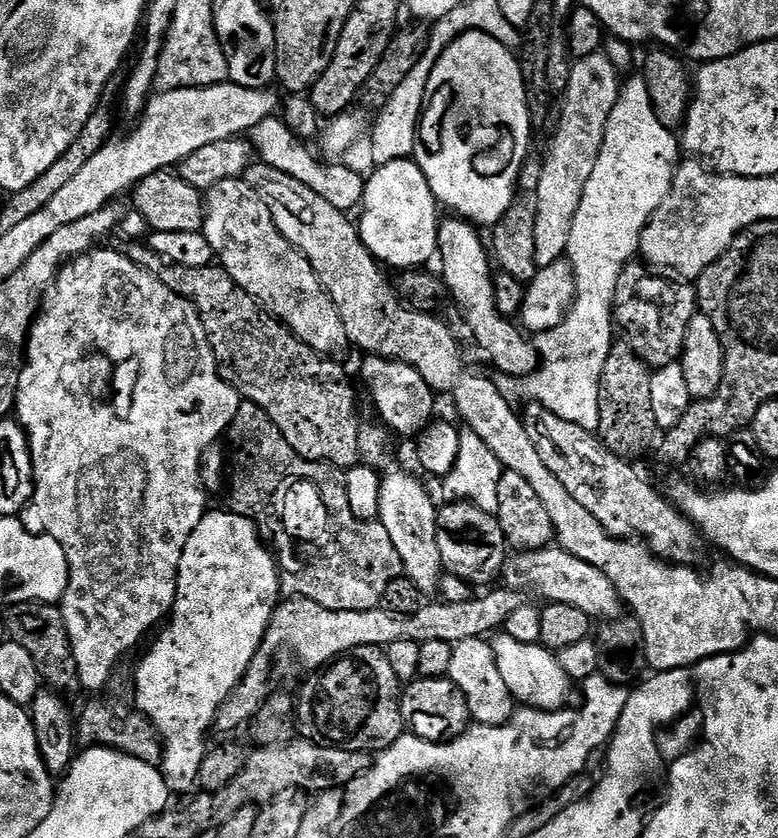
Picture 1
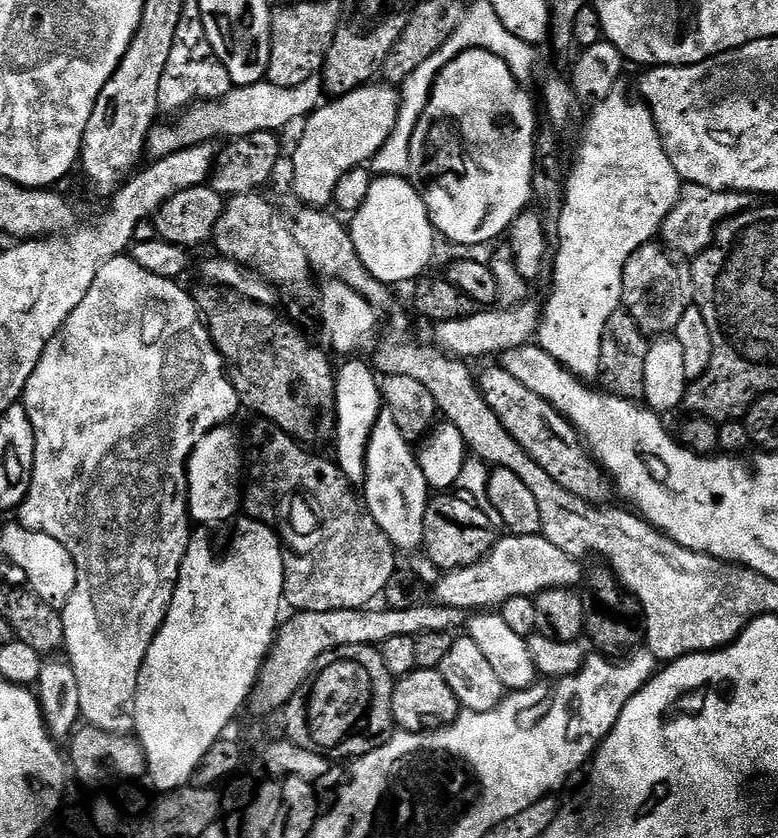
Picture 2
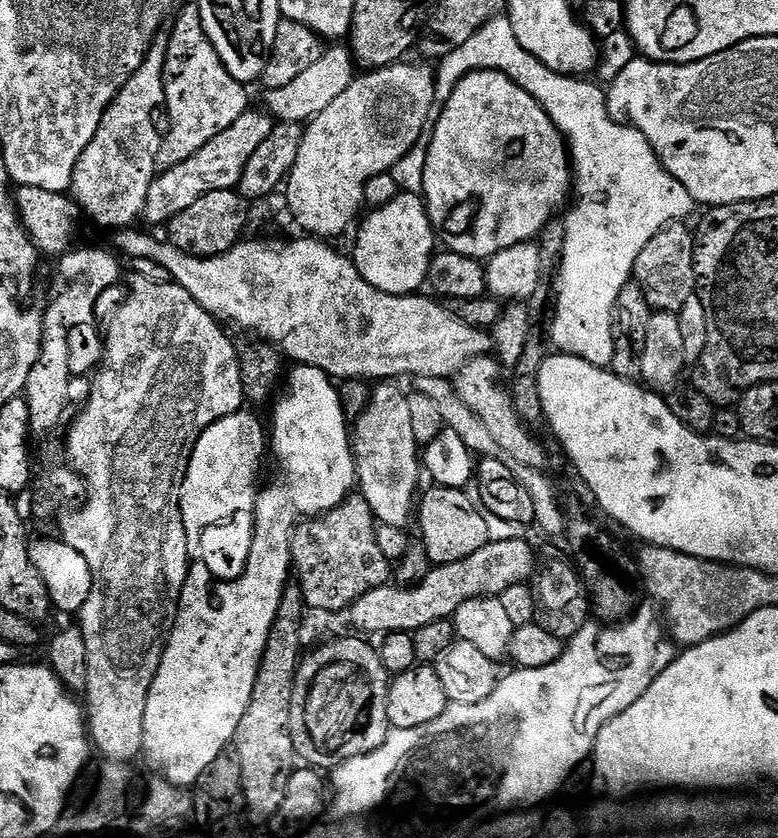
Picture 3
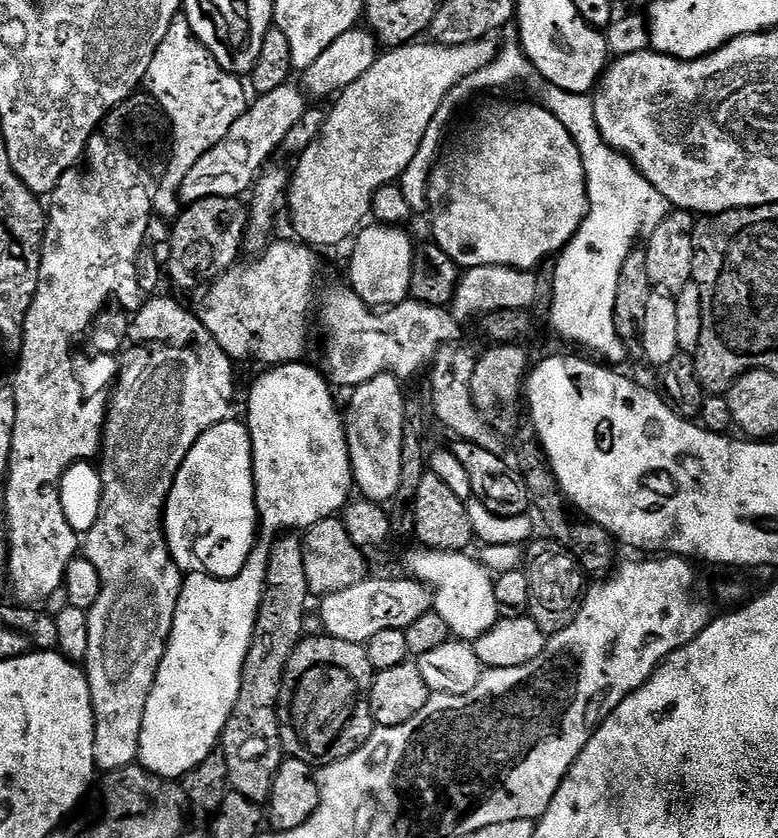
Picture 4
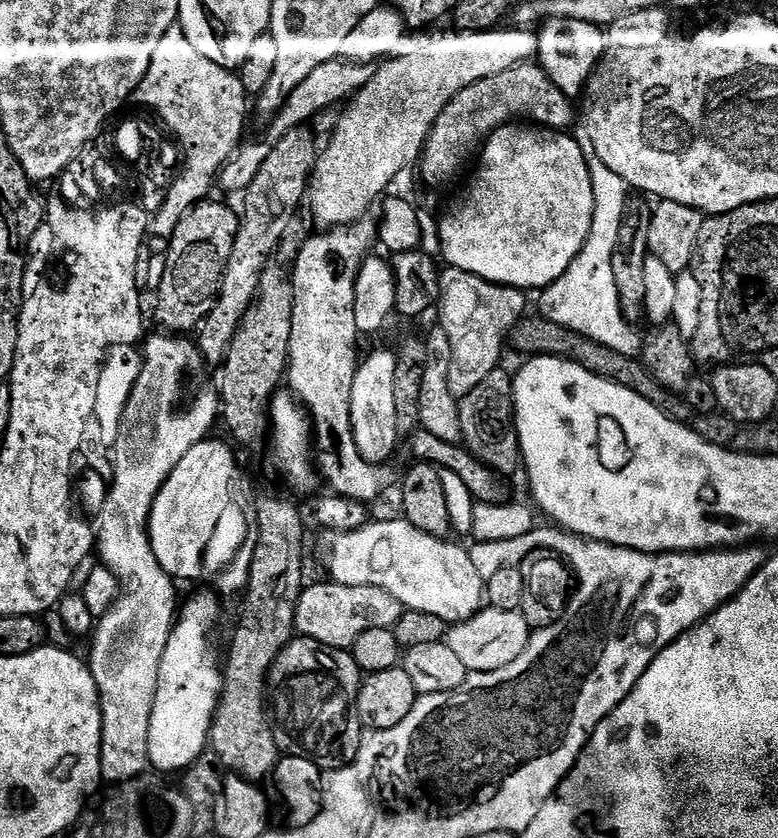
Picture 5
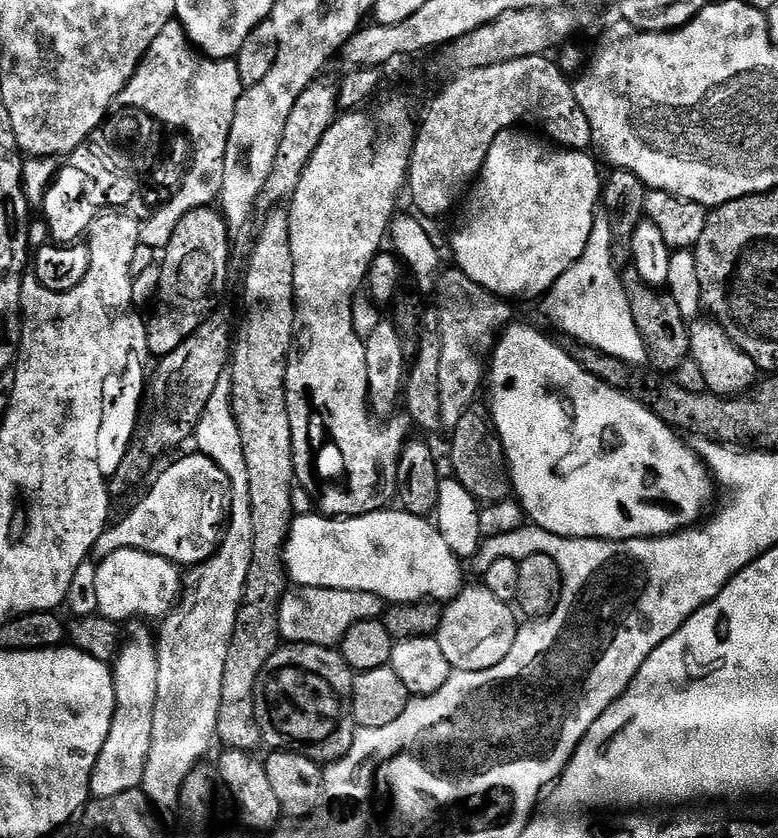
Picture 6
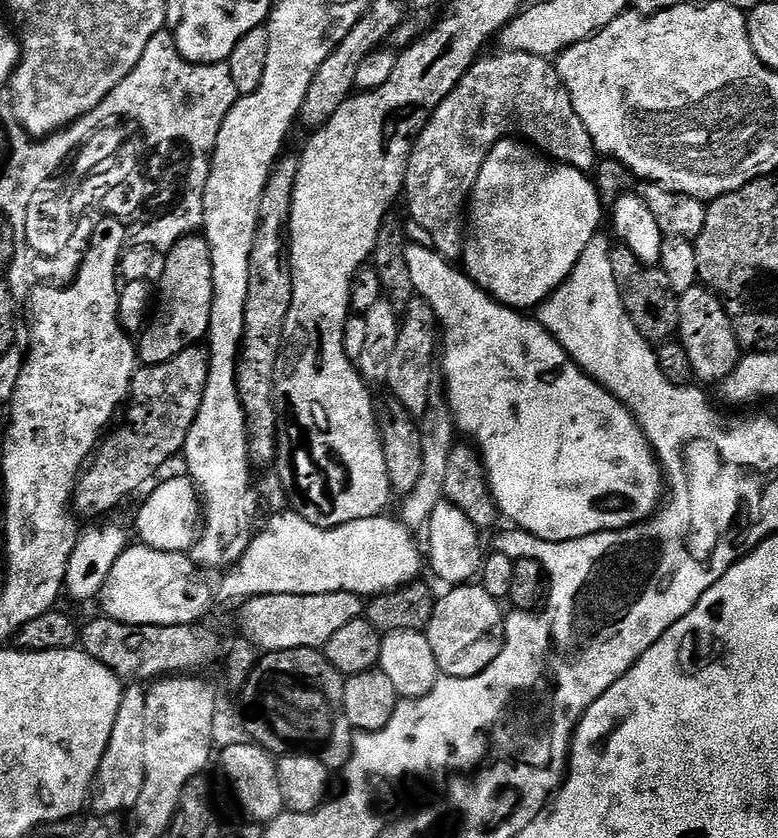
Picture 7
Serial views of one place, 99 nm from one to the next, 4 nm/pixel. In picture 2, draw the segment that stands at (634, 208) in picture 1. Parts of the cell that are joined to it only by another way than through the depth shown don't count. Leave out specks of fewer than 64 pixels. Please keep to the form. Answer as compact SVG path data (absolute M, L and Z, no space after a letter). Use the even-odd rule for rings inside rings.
M613 94L601 99L596 109L588 116L588 125L584 128L585 144L581 146L580 153L576 156L576 166L574 174L569 175L566 180L566 199L564 202L564 213L558 225L560 231L560 260L556 264L556 285L552 288L552 298L548 302L540 324L538 333L538 343L544 348L558 363L564 368L569 368L574 375L581 378L593 378L600 375L600 363L602 362L602 346L604 333L608 331L608 323L614 313L621 307L624 299L624 267L628 260L644 244L651 244L657 239L658 233L664 227L664 220L667 219L677 203L680 201L682 193L682 181L678 170L674 168L674 162L670 154L664 149L664 139L660 136L660 131L656 125L656 119L652 117L652 111L647 104L639 99L627 100L621 94Z

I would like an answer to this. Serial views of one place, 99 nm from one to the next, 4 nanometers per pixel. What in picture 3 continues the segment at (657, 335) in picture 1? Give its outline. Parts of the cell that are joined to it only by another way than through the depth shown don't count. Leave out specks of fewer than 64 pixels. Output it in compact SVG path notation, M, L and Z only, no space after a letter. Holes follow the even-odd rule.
M684 222L668 224L650 242L634 262L634 282L646 294L646 302L656 312L679 314L683 304L697 295L696 238L691 227Z

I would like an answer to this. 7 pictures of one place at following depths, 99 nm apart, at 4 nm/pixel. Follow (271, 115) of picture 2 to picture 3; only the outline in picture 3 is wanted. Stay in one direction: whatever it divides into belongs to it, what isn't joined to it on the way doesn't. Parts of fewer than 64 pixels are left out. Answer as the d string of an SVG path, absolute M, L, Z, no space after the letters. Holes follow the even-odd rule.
M328 46L324 49L324 56L314 62L314 66L308 67L302 75L294 78L290 86L278 86L277 88L267 89L263 94L263 107L277 121L294 122L295 124L304 124L313 120L330 102L335 102L339 96L350 86L358 75L358 65L352 58L351 47L336 48L340 46Z

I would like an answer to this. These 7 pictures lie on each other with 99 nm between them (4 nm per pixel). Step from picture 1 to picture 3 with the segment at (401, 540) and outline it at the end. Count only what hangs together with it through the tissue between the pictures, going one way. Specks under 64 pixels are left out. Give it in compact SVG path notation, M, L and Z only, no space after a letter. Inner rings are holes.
M380 382L371 389L371 396L368 400L368 404L364 408L364 412L360 416L355 417L354 420L354 435L352 436L352 450L356 457L356 478L358 481L358 492L364 495L364 500L368 503L368 508L377 516L377 521L380 524L389 524L390 526L396 526L404 528L407 525L407 520L414 516L414 509L418 504L418 491L416 487L420 484L420 476L422 477L422 460L418 455L418 445L414 438L414 426L410 426L410 402L408 401L409 393L403 392L399 388L399 383L396 382Z

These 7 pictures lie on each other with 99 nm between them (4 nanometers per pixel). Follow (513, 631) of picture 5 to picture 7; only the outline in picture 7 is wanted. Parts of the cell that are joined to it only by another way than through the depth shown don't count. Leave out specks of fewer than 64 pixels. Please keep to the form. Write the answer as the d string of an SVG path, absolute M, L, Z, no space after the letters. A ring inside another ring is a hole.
M469 582L448 590L445 596L441 595L436 601L436 609L430 618L426 635L430 642L430 650L434 650L434 658L438 662L441 673L444 676L453 676L454 678L470 678L474 674L482 674L494 658L504 648L504 621L506 612L501 601L495 600L486 590Z

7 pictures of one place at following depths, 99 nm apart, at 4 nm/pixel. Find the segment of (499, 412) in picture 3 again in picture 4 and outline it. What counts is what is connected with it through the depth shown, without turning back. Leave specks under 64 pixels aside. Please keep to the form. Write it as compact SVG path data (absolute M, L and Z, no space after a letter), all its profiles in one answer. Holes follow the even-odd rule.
M460 342L450 344L441 344L438 354L434 357L430 365L430 373L432 372L432 408L430 404L431 415L440 419L440 424L444 428L449 428L453 432L453 437L465 440L466 442L474 442L478 446L482 446L491 452L500 452L502 446L502 437L500 433L492 429L486 422L486 418L478 410L478 406L474 406L474 398L472 397L472 371L476 361L474 352L468 348L463 348Z

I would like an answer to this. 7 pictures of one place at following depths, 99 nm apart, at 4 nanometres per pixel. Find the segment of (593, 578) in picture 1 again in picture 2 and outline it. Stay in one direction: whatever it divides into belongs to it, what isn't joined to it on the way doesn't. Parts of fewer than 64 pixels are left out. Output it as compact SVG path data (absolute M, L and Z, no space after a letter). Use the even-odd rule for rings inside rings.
M504 534L495 546L476 564L445 571L436 584L435 603L454 606L465 612L496 610L510 598L531 596L535 598L548 588L576 588L585 579L585 569L577 557L565 554L552 545L542 534L539 536L513 536Z

